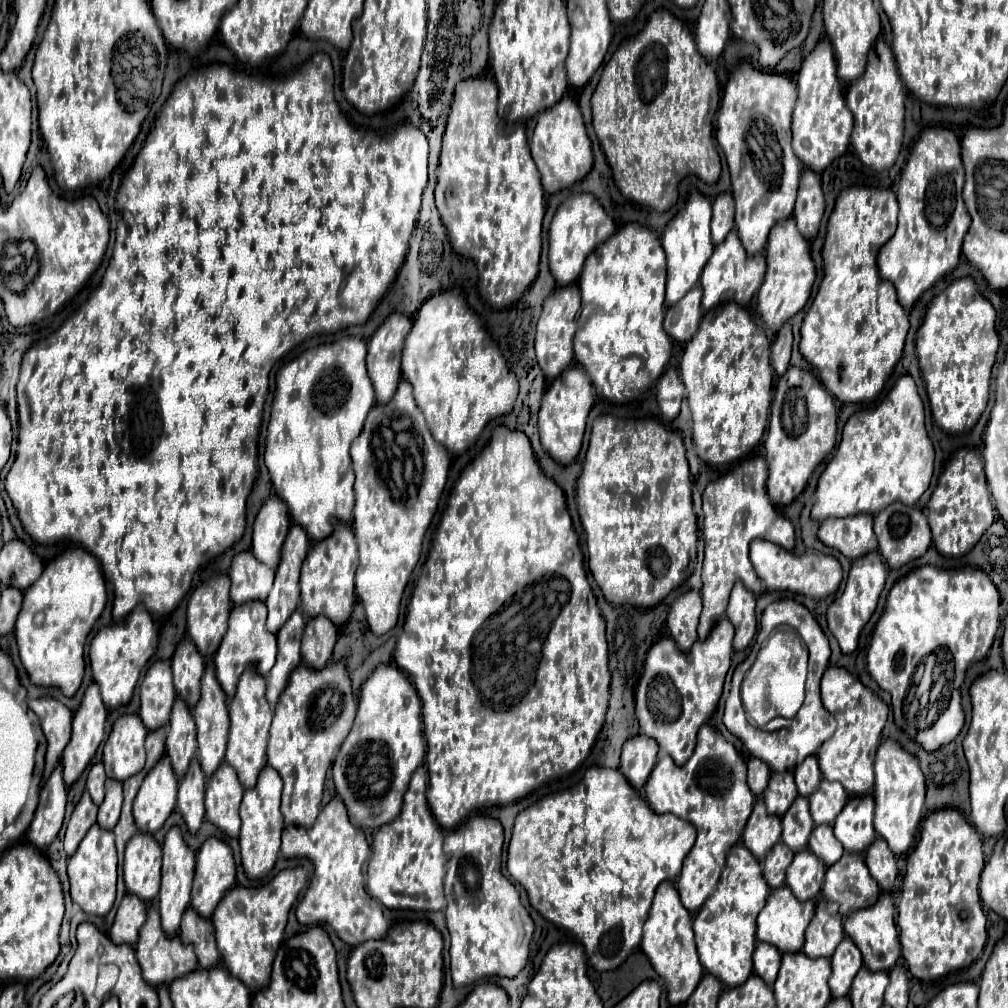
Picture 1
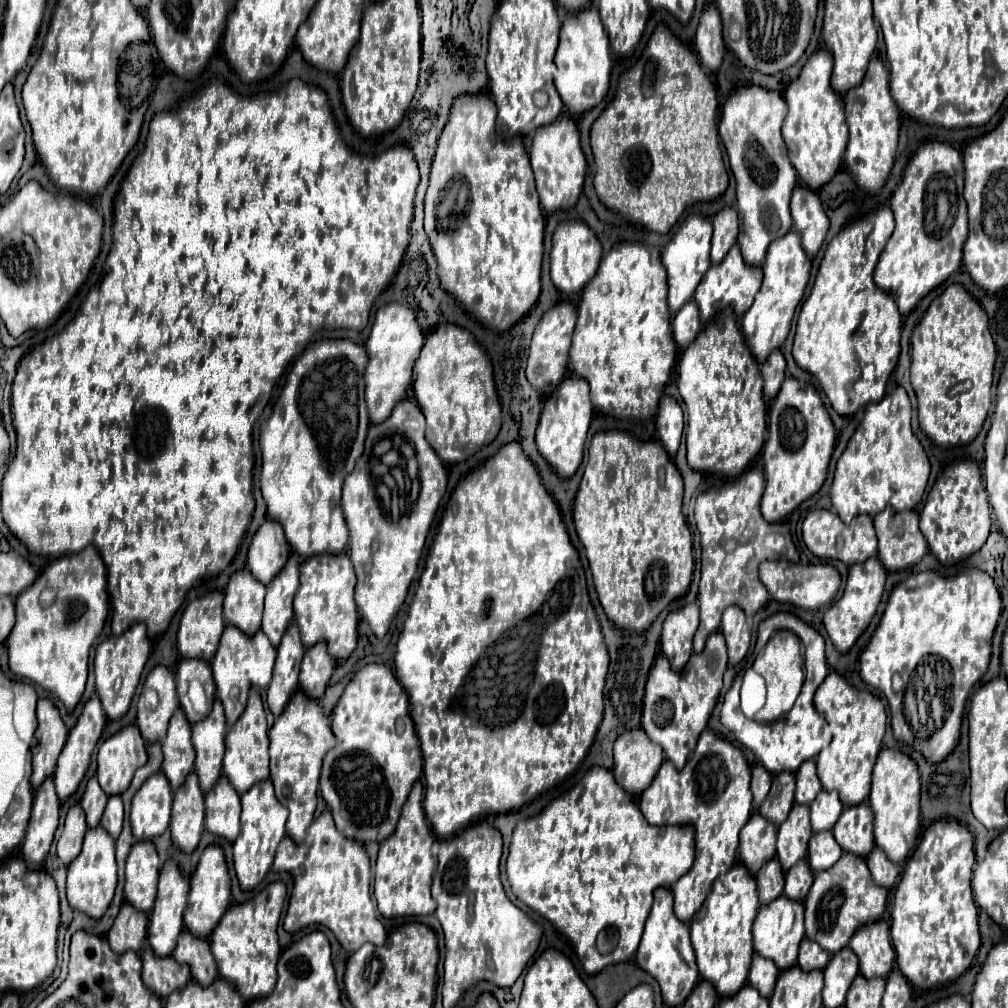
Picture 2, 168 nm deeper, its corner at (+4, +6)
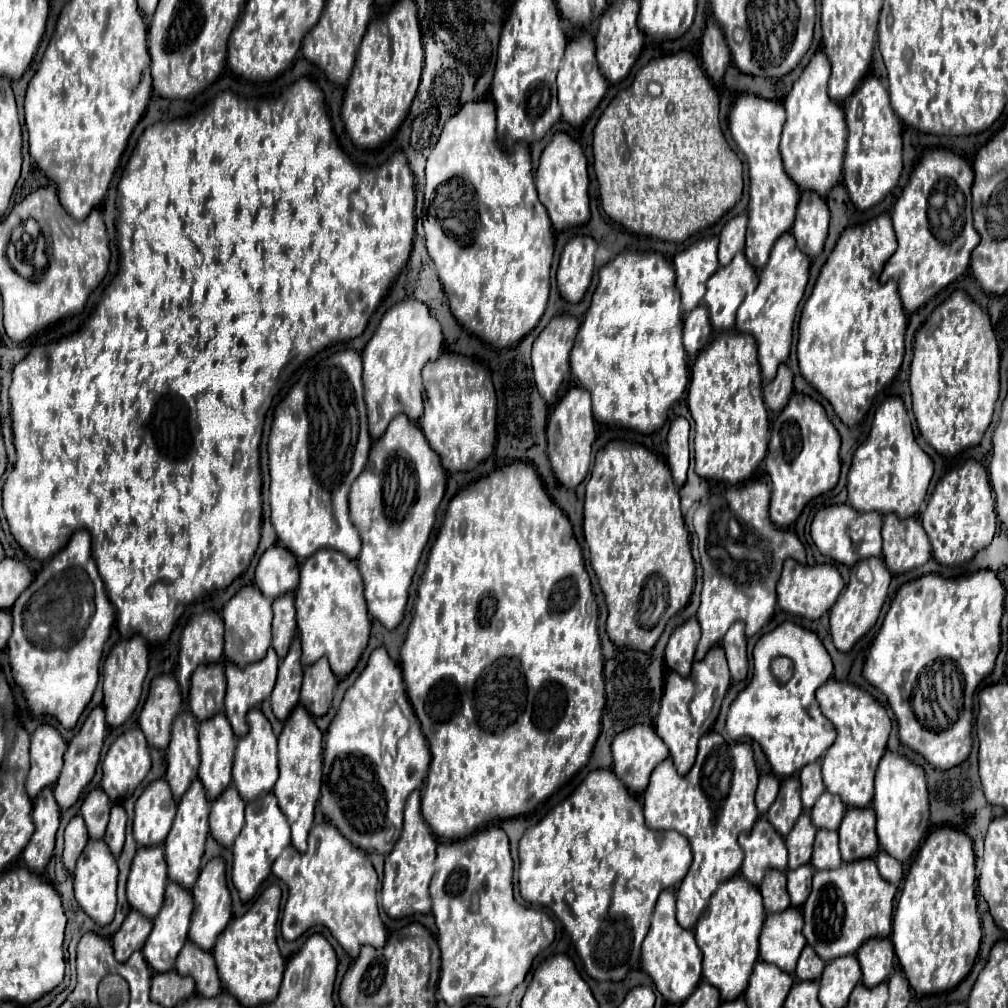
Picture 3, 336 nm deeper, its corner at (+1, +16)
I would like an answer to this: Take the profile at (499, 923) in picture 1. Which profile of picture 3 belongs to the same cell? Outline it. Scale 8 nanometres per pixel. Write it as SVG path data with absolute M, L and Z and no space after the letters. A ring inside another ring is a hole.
M491 826L459 842L441 842L435 868L431 900L441 948L439 996L455 1006L473 996L509 994L525 980L535 956L553 942L555 924L545 912L515 902L507 834Z

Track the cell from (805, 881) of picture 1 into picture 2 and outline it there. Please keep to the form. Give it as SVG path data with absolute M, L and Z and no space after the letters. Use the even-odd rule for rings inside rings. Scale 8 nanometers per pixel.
M802 858L796 866L792 866L792 870L786 872L786 888L784 888L784 896L804 902L810 886L812 886L812 878L814 872L808 866L808 860Z

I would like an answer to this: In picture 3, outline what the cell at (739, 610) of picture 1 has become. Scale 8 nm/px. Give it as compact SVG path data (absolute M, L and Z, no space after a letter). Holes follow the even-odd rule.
M735 622L727 630L721 646L723 646L725 656L727 656L727 662L729 662L731 678L737 680L737 682L745 680L749 666L747 666L747 640L745 640L743 624L741 622Z

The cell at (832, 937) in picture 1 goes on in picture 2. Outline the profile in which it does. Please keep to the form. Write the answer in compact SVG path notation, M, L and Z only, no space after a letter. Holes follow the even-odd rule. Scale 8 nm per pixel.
M804 938L804 942L800 942L798 966L802 970L814 970L814 968L824 970L828 960L830 960L830 954L824 954L824 950L820 950L820 946L816 946L816 942L812 942L810 938Z

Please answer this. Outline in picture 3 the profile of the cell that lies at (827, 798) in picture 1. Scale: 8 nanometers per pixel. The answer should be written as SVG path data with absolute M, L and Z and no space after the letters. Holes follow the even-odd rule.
M823 792L821 798L811 808L811 820L817 828L823 830L837 830L843 816L845 816L845 804L839 800L839 796L831 792Z

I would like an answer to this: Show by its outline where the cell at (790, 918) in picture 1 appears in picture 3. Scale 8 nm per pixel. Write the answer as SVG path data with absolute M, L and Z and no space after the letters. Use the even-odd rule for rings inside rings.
M787 908L787 912L779 912L779 916L769 914L759 938L759 958L775 964L787 974L793 974L805 946L805 936L801 930L803 916L797 908Z

